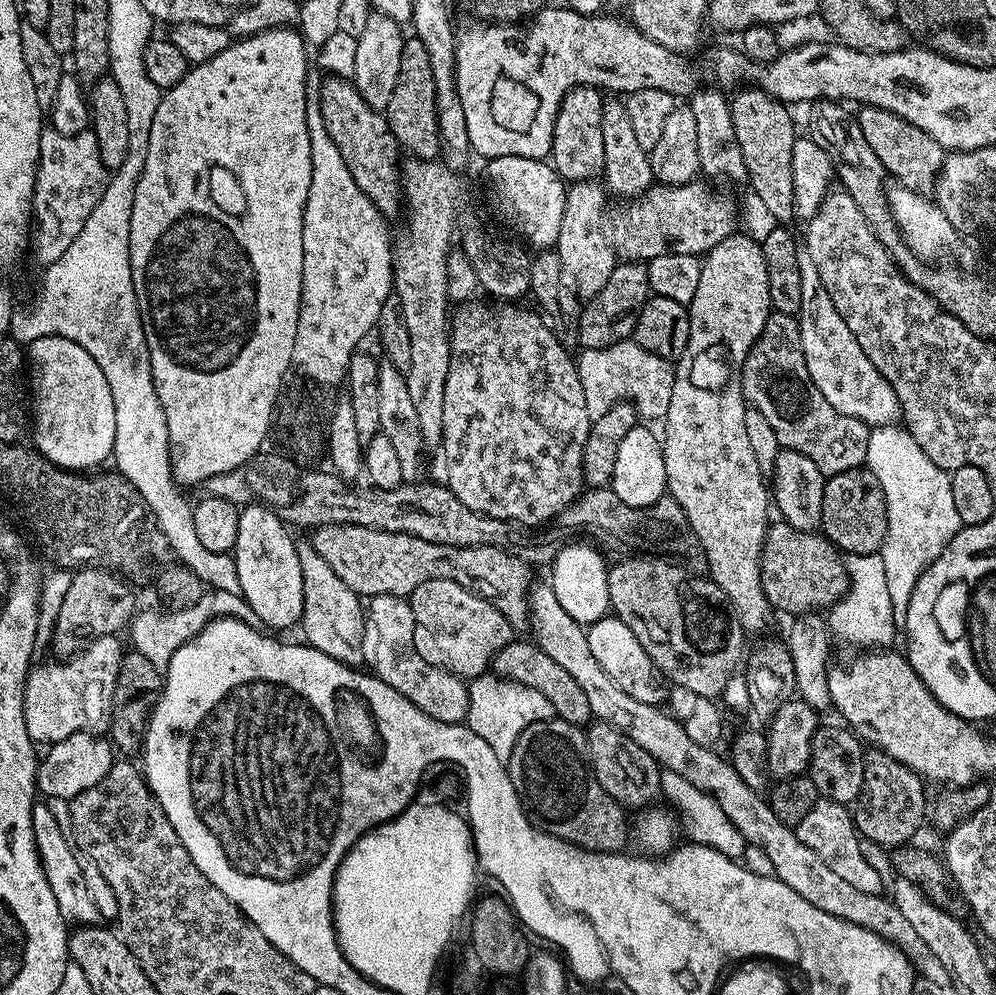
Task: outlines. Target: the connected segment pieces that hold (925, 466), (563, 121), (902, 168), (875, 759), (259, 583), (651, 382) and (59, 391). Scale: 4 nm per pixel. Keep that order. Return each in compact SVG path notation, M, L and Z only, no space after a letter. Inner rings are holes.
M889 422L876 426L868 434L867 468L872 471L874 478L882 482L882 494L886 494L886 514L888 515L888 533L884 544L880 547L879 556L886 570L886 590L890 594L890 606L894 612L894 622L902 626L906 622L906 609L910 606L910 594L914 583L914 574L919 574L930 564L940 551L954 539L962 525L958 518L958 510L954 506L954 494L950 490L951 475L944 469L934 466L930 458L918 446L918 442L908 433L907 427L895 428L895 423ZM901 584L904 589L898 591Z
M596 86L573 88L560 104L552 135L551 165L565 182L592 182L604 171L602 126L606 123L603 112L605 97Z
M867 106L859 110L861 112L858 114L858 121L862 134L889 174L902 186L908 187L920 196L927 197L935 193L944 169L946 149L934 138L930 138L930 134L918 130L918 126L907 124L905 120L898 118L898 114Z
M869 747L864 753L864 791L863 799L868 799L868 812L872 815L872 820L860 820L859 831L865 837L883 846L905 845L912 835L919 830L926 820L926 804L924 808L924 784L925 781L917 776L911 768L903 764L901 760L896 760L889 752L883 752L881 748Z
M249 502L240 508L234 559L241 582L242 596L253 608L265 629L292 628L295 624L297 627L304 615L304 583L302 582L300 559L296 554L297 543L294 539L292 540L291 534L284 528L288 529L285 521L266 504Z
M632 338L617 339L605 348L584 348L581 353L578 356L580 381L586 394L586 410L593 421L600 421L602 414L615 404L625 402L636 409L637 417L644 422L660 422L668 415L676 370L660 353L638 346Z
M43 336L32 341L26 348L26 360L30 372L40 379L40 389L34 392L34 432L36 428L36 451L59 468L69 470L92 470L104 459L112 456L116 423L114 422L114 394L110 394L110 386L106 382L106 374L98 367L98 362L78 346L78 342L70 342L70 338L61 336Z

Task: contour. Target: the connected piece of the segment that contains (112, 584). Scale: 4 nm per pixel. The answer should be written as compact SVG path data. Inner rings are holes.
M80 570L73 575L70 590L66 590L52 634L51 651L68 652L75 640L91 642L102 636L116 636L123 628L125 631L129 627L137 611L136 600L126 585L104 572L84 571L88 570Z

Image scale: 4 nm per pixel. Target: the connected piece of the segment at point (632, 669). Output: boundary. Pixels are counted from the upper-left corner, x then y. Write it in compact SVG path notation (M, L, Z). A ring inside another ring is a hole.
M607 614L600 620L593 622L587 629L588 641L590 642L590 654L598 658L598 666L630 694L630 698L638 698L638 702L646 702L657 706L663 705L664 680L652 661L652 656L647 652L645 641L634 631L634 629L622 622L615 615ZM645 648L645 649L644 649Z

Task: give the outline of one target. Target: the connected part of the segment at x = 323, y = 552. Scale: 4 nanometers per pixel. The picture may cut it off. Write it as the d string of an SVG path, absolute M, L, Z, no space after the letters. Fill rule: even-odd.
M358 525L321 526L313 534L315 551L320 557L328 558L335 573L361 597L389 595L406 598L424 582L448 580L465 585L472 580L492 588L498 597L504 598L505 609L527 609L526 597L530 592L528 564L505 547L458 547L456 544L428 542L414 535Z

